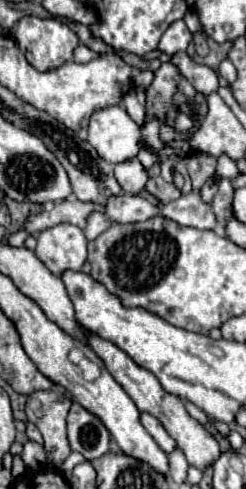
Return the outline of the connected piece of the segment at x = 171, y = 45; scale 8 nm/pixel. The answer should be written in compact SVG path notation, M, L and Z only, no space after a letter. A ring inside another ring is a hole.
M176 20L168 26L168 30L162 34L160 38L160 50L166 52L168 56L176 54L176 52L184 52L188 48L192 40L192 32L186 28L184 20Z

